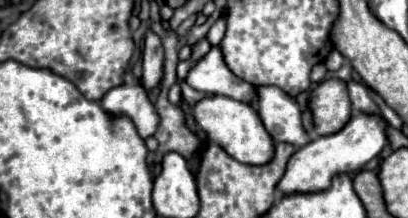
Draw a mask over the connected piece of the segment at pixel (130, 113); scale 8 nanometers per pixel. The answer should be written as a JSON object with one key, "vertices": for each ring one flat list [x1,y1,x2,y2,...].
{"vertices":[[143,85,113,87,103,99,101,107,109,117,129,117,141,139,147,139,157,129,157,113,147,97]]}

